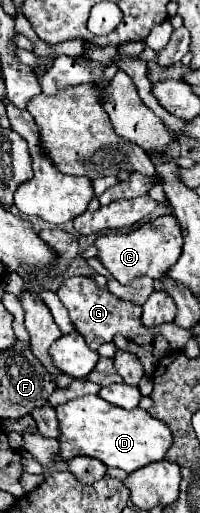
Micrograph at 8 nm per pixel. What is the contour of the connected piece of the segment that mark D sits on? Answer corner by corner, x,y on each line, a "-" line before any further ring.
83,396
57,406
55,412
61,426
59,442
63,460
73,456
93,456
105,466
135,472
151,462
165,460
169,448
173,446
173,432
169,426
143,408
123,410
101,400
99,396

